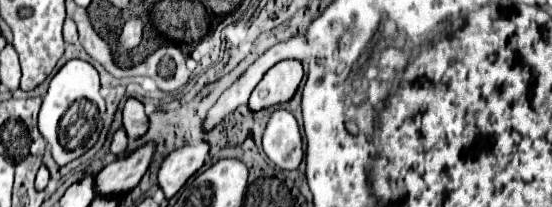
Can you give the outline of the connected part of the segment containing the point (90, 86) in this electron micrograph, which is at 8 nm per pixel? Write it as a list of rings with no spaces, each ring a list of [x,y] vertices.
[[[68,60],[50,80],[50,88],[44,96],[38,116],[38,128],[50,144],[58,166],[68,164],[94,146],[102,130],[104,112],[106,106],[104,98],[100,96],[100,80],[96,68],[86,60]]]

